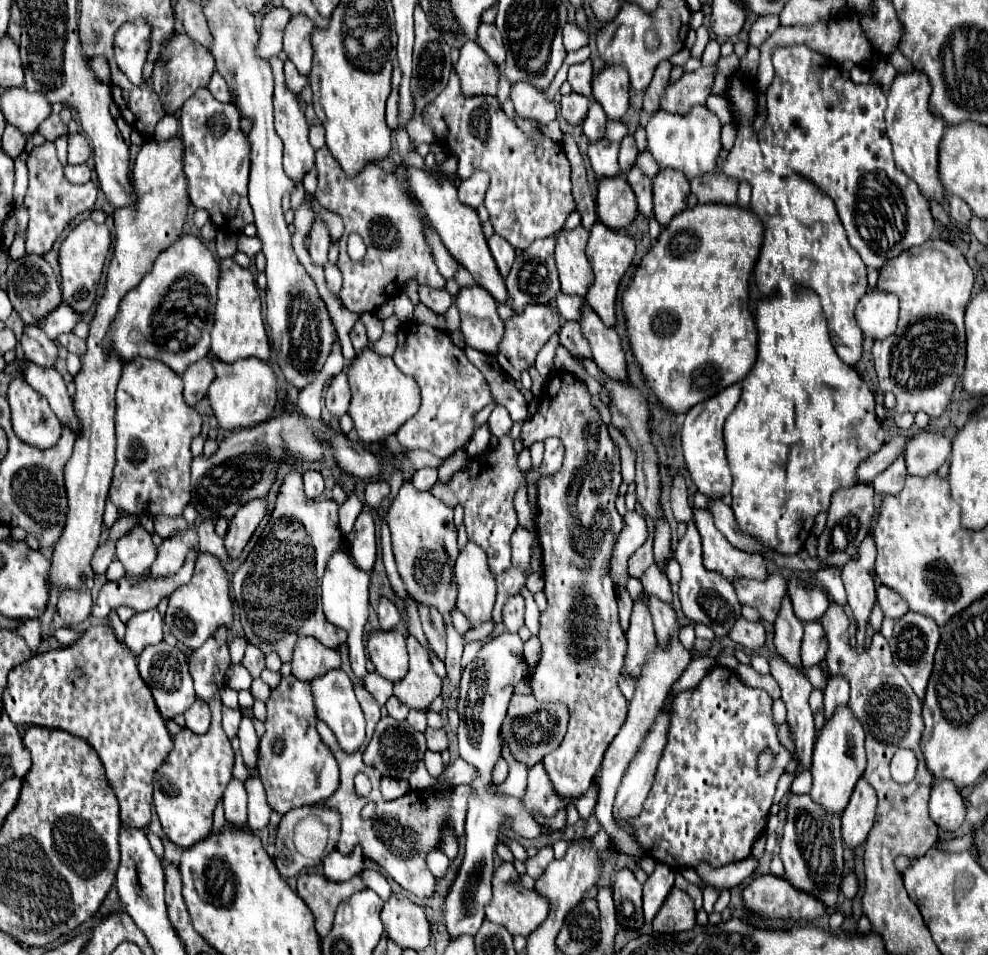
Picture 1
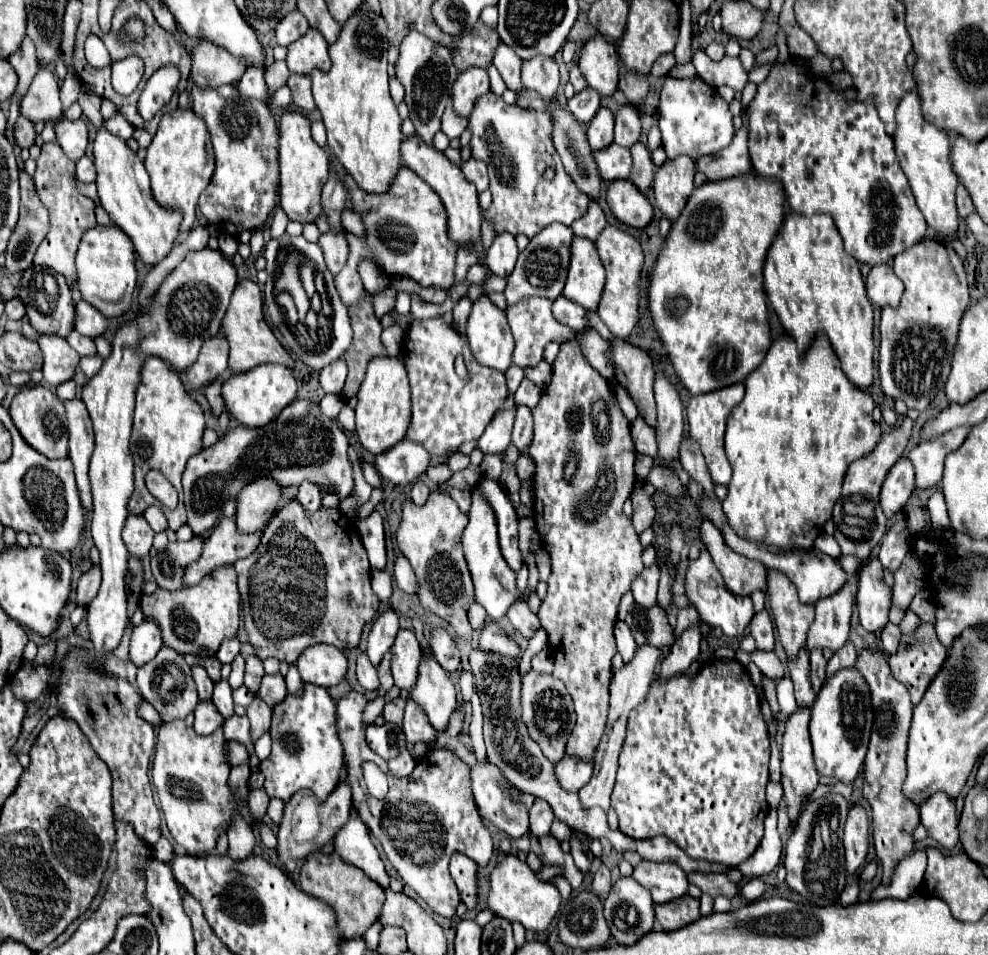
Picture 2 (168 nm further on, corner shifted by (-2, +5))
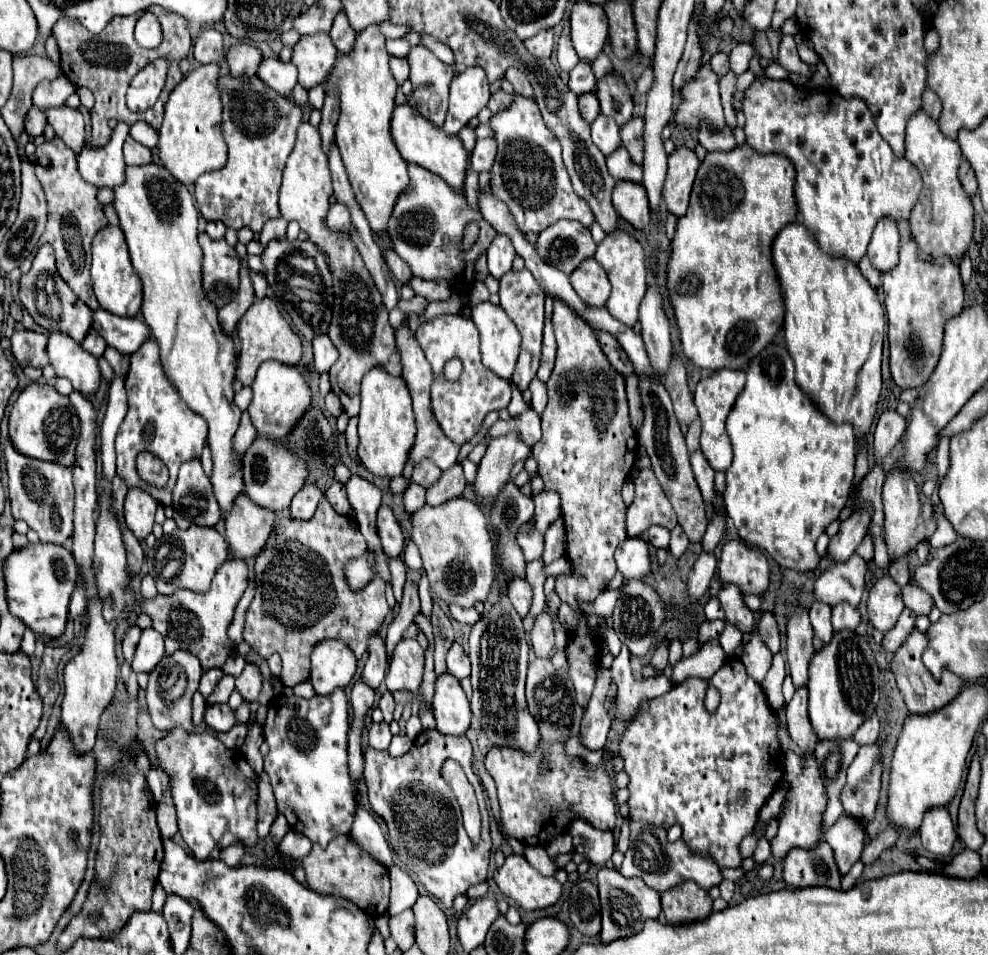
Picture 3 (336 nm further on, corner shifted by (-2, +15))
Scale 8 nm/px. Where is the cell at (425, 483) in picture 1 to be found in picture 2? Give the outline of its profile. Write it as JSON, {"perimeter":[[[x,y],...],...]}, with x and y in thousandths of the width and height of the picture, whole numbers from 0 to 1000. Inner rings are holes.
{"perimeter":[[[422,503],[420,507],[418,507],[418,511],[416,511],[416,521],[418,521],[418,526],[424,526],[424,528],[428,528],[430,524],[432,524],[432,519],[434,519],[434,511],[432,511],[432,507],[428,505],[428,503]]]}

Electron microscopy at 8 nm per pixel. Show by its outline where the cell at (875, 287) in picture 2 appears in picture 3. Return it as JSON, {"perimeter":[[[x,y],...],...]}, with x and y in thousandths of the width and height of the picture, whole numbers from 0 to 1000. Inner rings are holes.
{"perimeter":[[[894,226],[888,232],[888,237],[884,241],[884,249],[880,253],[878,268],[890,285],[898,285],[898,281],[904,281],[904,276],[908,276],[910,237],[902,226]]]}

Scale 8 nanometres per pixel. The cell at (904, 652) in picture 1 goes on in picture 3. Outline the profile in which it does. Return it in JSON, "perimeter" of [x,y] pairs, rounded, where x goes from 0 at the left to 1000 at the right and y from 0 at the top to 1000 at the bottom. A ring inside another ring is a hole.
{"perimeter":[[[926,660],[918,668],[918,672],[906,683],[906,689],[904,689],[904,706],[908,710],[908,718],[916,731],[920,748],[928,748],[928,750],[942,748],[942,746],[948,746],[950,741],[956,741],[963,733],[967,733],[967,729],[975,720],[975,712],[971,708],[965,708],[965,704],[956,704],[954,712],[950,712],[950,714],[946,714],[944,708],[940,708],[940,702],[936,702],[936,697],[932,695],[932,679],[936,674],[938,674],[936,664]]]}

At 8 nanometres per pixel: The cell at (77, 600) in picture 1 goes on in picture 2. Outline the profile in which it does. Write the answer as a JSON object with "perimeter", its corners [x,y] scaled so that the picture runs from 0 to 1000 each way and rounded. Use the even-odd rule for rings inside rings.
{"perimeter":[[[92,593],[90,599],[86,599],[78,614],[76,614],[76,628],[80,635],[88,635],[92,630],[92,626],[98,624],[98,618],[100,618],[100,612],[102,612],[102,597],[100,593]]]}

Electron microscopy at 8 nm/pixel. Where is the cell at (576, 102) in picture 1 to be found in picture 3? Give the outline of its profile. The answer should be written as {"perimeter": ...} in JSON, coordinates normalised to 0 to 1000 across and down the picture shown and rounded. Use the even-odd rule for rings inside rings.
{"perimeter":[[[600,96],[596,101],[588,101],[586,103],[586,115],[588,115],[588,121],[598,130],[606,121],[606,105],[604,105],[604,101]]]}

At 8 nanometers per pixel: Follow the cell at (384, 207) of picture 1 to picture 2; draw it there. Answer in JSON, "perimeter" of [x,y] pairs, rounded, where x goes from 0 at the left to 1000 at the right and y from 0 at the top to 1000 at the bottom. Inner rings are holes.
{"perimeter":[[[412,174],[402,178],[396,195],[388,203],[373,203],[361,199],[359,188],[349,182],[347,193],[355,205],[357,220],[369,235],[369,247],[349,245],[353,255],[353,272],[349,281],[339,289],[341,306],[349,320],[363,316],[369,310],[369,299],[363,289],[363,276],[376,272],[392,289],[412,289],[426,299],[454,302],[461,289],[463,260],[452,249],[452,228],[442,203]]]}

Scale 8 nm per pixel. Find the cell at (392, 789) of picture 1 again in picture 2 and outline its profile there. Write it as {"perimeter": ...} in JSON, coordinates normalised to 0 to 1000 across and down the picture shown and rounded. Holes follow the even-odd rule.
{"perimeter":[[[410,785],[410,790],[404,790],[398,798],[394,798],[394,808],[400,813],[400,815],[410,815],[418,808],[420,804],[420,798],[416,794],[416,790]]]}

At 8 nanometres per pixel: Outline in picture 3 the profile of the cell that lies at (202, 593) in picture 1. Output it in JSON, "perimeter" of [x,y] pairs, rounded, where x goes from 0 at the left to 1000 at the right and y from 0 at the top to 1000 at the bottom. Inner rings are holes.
{"perimeter":[[[234,584],[220,597],[212,620],[199,622],[191,618],[179,618],[175,624],[161,622],[155,628],[145,628],[143,639],[153,645],[155,658],[165,666],[169,685],[175,685],[177,681],[187,681],[203,691],[205,702],[218,697],[224,699],[240,679],[240,674],[232,670],[230,658],[236,651],[238,632],[244,628],[250,616],[250,605],[250,591],[244,584]]]}

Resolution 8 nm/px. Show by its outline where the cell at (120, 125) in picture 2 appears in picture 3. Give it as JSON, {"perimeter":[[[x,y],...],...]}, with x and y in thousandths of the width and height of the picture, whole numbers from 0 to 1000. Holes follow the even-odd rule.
{"perimeter":[[[120,128],[108,153],[98,157],[86,153],[82,157],[82,163],[78,163],[80,180],[86,184],[86,188],[90,188],[90,193],[96,193],[98,197],[118,197],[127,191],[124,149],[129,140],[131,132],[127,128]]]}

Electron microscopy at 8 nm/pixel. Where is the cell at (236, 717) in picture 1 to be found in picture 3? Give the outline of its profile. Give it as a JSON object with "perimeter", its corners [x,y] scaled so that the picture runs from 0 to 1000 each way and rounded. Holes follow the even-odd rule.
{"perimeter":[[[214,699],[210,704],[205,704],[205,710],[203,710],[203,716],[201,716],[201,725],[210,731],[216,720],[220,718],[220,714],[226,710],[226,702],[224,699]]]}

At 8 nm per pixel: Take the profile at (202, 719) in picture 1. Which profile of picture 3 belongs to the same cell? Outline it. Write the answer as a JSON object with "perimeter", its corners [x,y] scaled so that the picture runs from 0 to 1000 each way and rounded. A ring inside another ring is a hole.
{"perimeter":[[[216,737],[210,741],[207,756],[222,766],[232,766],[240,758],[238,743],[232,737]]]}

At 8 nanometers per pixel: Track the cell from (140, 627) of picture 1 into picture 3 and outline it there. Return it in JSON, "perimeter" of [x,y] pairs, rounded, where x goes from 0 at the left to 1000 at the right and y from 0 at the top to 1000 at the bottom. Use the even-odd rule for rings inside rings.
{"perimeter":[[[149,658],[143,662],[143,670],[139,674],[137,689],[135,689],[135,702],[151,706],[165,687],[167,687],[167,679],[165,679],[163,664],[159,664],[155,658]]]}

